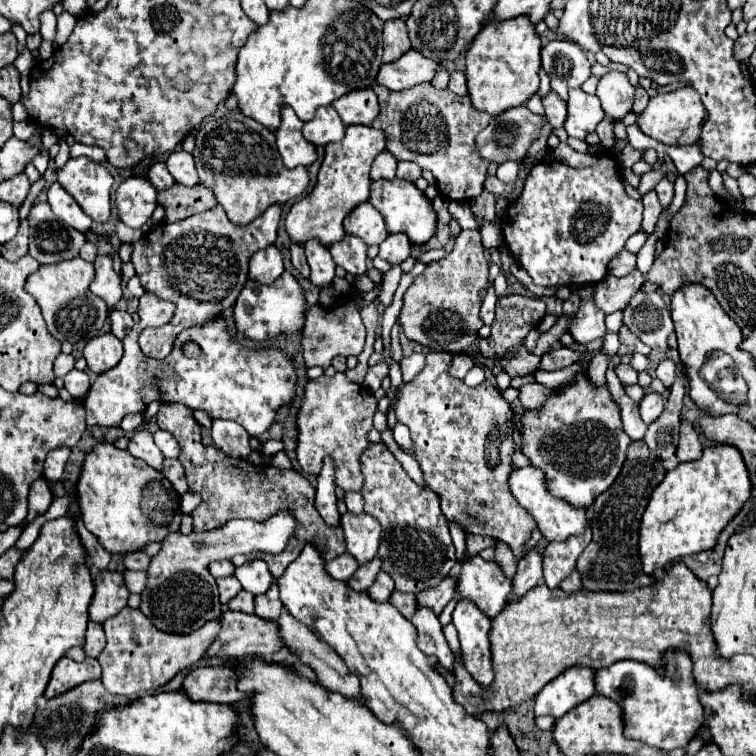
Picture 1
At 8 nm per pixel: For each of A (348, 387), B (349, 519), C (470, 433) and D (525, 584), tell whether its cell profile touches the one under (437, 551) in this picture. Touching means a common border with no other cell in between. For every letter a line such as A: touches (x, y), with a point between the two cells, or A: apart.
A: touches (360, 467)
B: touches (380, 529)
C: touches (439, 503)
D: apart

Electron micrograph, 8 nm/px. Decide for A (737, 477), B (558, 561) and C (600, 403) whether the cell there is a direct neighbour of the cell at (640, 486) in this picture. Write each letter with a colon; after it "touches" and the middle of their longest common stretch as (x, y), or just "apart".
A: touches (640, 525)
B: touches (585, 548)
C: touches (614, 479)

